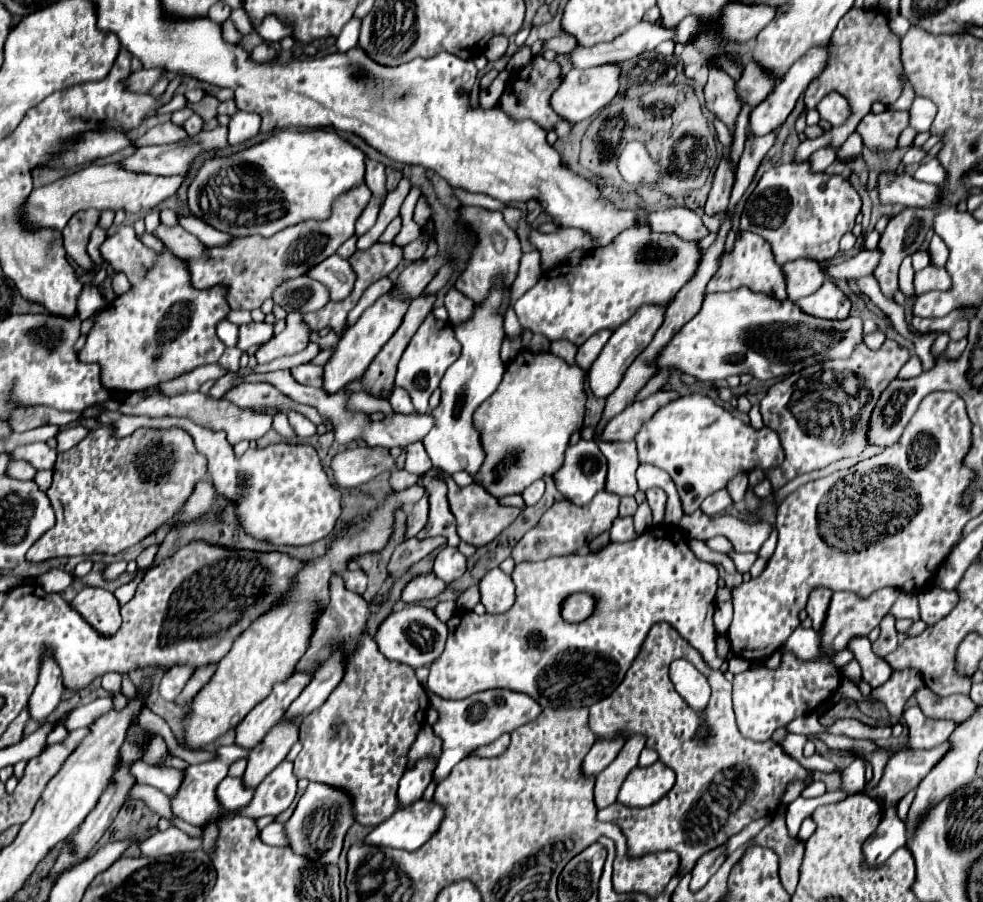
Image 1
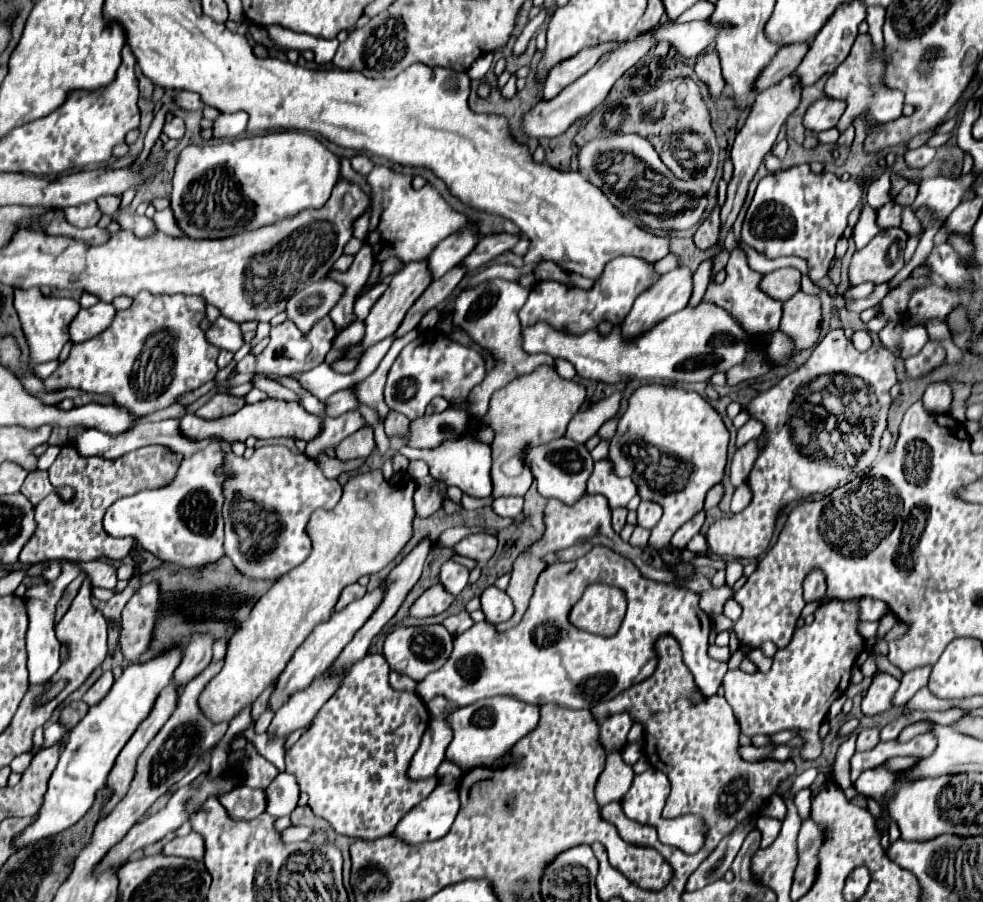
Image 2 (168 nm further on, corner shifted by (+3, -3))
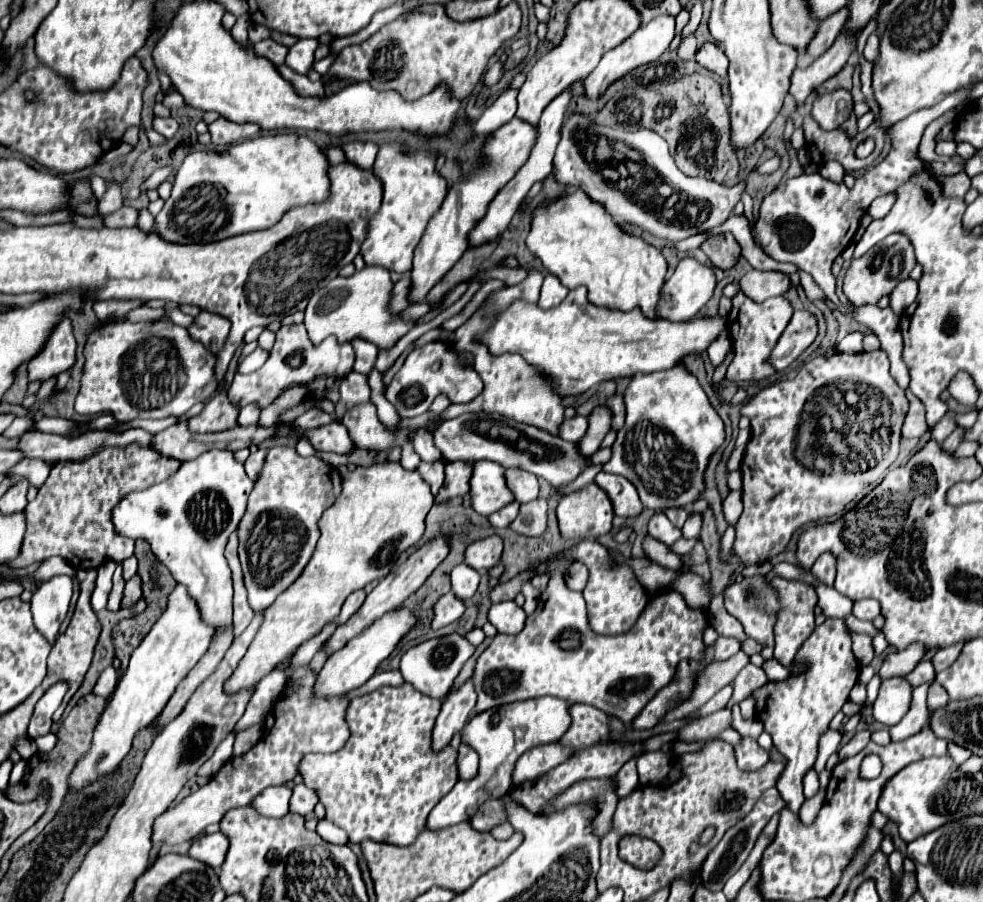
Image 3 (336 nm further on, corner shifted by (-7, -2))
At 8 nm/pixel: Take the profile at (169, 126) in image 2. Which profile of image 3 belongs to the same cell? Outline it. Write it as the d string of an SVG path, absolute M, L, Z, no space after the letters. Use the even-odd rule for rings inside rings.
M154 118L154 130L166 138L174 138L180 130L180 124L174 118Z

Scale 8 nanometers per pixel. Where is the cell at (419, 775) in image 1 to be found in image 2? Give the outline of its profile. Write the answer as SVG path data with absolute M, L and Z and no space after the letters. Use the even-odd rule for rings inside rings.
M448 707L442 715L430 719L428 729L422 735L420 749L416 751L416 755L410 763L410 769L408 769L410 779L432 777L436 773L438 765L444 761L444 751L452 739L452 729L448 725L450 711L452 711L452 707Z

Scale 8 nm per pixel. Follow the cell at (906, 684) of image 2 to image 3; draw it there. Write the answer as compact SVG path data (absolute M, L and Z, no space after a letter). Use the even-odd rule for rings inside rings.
M958 642L958 644L952 644L952 646L948 646L948 648L942 648L942 650L938 650L936 652L936 656L932 658L932 664L934 664L934 670L944 670L944 668L948 668L956 658L958 658L958 654L960 654L960 650L962 650L962 642Z

